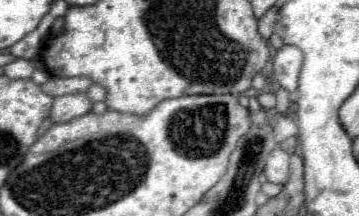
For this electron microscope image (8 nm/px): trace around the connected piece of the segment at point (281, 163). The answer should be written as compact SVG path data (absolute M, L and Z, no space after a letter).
M274 149L264 167L266 179L272 183L286 183L288 181L288 163L290 163L290 155L282 149Z

